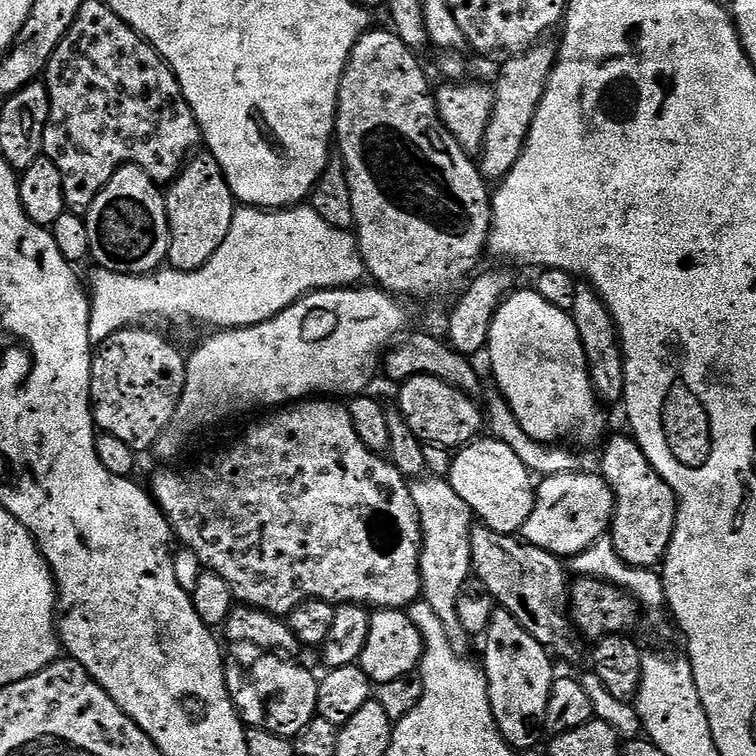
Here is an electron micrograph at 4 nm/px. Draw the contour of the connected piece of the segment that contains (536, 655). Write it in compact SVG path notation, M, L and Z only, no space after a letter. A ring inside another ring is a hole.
M497 608L483 634L482 667L488 683L490 710L501 738L517 753L524 754L540 740L545 731L546 702L550 702L550 686L554 679L549 649L539 644L508 611Z

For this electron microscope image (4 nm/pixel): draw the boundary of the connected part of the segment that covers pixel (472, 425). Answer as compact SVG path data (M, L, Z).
M415 376L403 381L399 388L398 411L404 415L410 430L414 430L416 437L424 444L440 444L443 448L456 450L481 435L482 412L479 407L476 409L472 405L473 397L469 393L433 376Z

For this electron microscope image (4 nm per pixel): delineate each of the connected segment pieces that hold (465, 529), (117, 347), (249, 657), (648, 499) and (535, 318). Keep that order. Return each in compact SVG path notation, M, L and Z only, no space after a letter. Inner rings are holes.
M428 474L413 479L410 487L420 519L420 594L430 604L430 610L438 614L438 622L442 622L451 645L462 652L470 643L470 637L468 632L462 630L462 622L458 622L458 590L462 590L462 582L473 575L474 517L447 479Z
M129 326L120 329L119 332L114 332L110 338L106 338L100 343L92 358L92 419L100 432L105 432L114 438L119 438L122 442L126 442L126 446L130 446L132 451L137 454L143 454L147 448L149 451L155 445L157 438L170 427L178 402L184 393L186 370L188 369L185 353L180 353L166 337L159 336L156 332L147 332L146 329L140 327L144 326Z
M236 646L227 653L224 662L224 681L228 687L228 692L232 696L232 704L236 708L236 713L244 721L248 728L266 730L270 734L295 738L310 722L316 717L316 707L318 706L318 686L320 685L317 673L312 673L310 669L303 668L300 664L295 664L295 659L285 658L283 655L274 652L262 652L259 648L247 646Z
M631 435L616 436L604 448L604 457L600 460L598 472L604 477L606 483L612 487L616 498L610 527L610 539L614 550L620 555L623 563L631 568L655 569L663 561L670 538L676 525L676 495L674 490L650 466L646 454L636 444Z
M534 290L513 291L492 318L487 356L492 363L491 375L496 386L508 400L522 430L530 438L545 446L555 445L557 441L568 440L571 436L580 444L592 444L599 438L600 431L604 428L604 420L600 417L602 408L592 389L586 354L569 313L558 310L558 306L550 306L550 302L546 302L546 298L542 298Z

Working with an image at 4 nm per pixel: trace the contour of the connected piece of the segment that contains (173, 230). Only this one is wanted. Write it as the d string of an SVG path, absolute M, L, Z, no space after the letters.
M193 155L185 163L179 176L167 185L164 197L168 215L167 263L178 272L193 272L214 258L218 246L226 242L226 234L230 234L230 222L234 222L238 207L216 159L203 155Z

